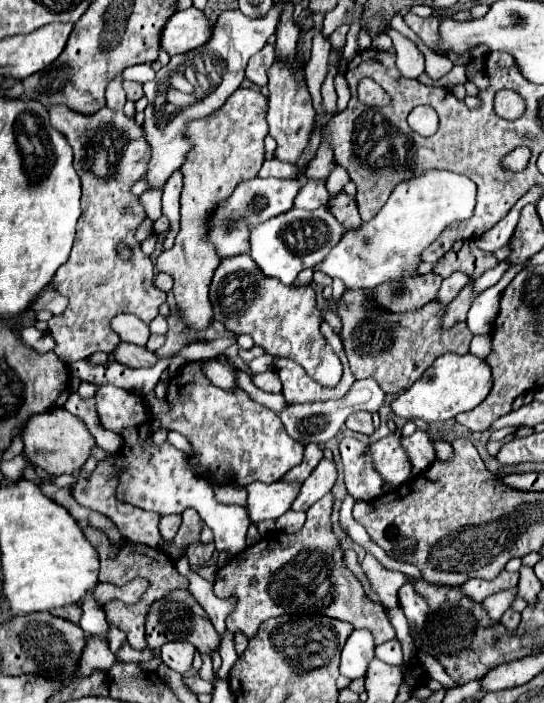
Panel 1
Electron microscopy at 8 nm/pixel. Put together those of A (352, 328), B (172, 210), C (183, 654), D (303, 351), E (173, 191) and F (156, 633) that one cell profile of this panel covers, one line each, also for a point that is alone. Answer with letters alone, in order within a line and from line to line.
A
B E
C
D
F

